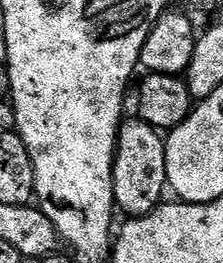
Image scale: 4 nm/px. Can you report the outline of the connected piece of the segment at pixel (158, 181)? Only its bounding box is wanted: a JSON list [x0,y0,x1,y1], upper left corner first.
[112,118,169,218]

